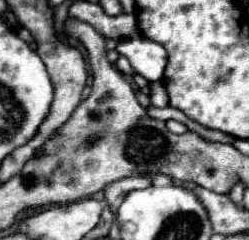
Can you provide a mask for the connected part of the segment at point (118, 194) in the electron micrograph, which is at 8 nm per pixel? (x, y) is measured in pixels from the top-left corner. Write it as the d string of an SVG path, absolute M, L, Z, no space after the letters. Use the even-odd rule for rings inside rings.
M137 175L137 177L127 177L127 179L121 179L121 181L115 181L115 183L109 183L105 189L103 189L103 201L107 203L107 207L115 213L117 207L121 205L121 199L131 191L131 189L141 189L141 187L149 187L151 181L143 175Z

